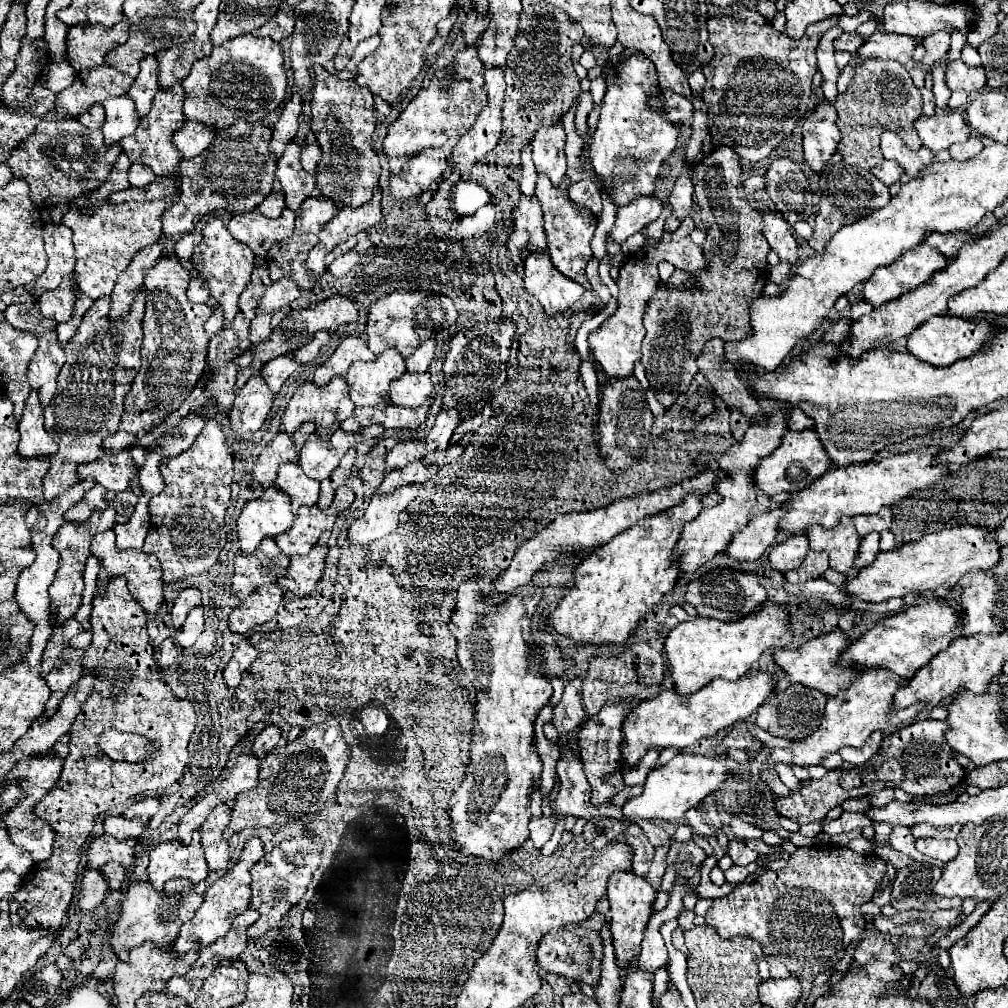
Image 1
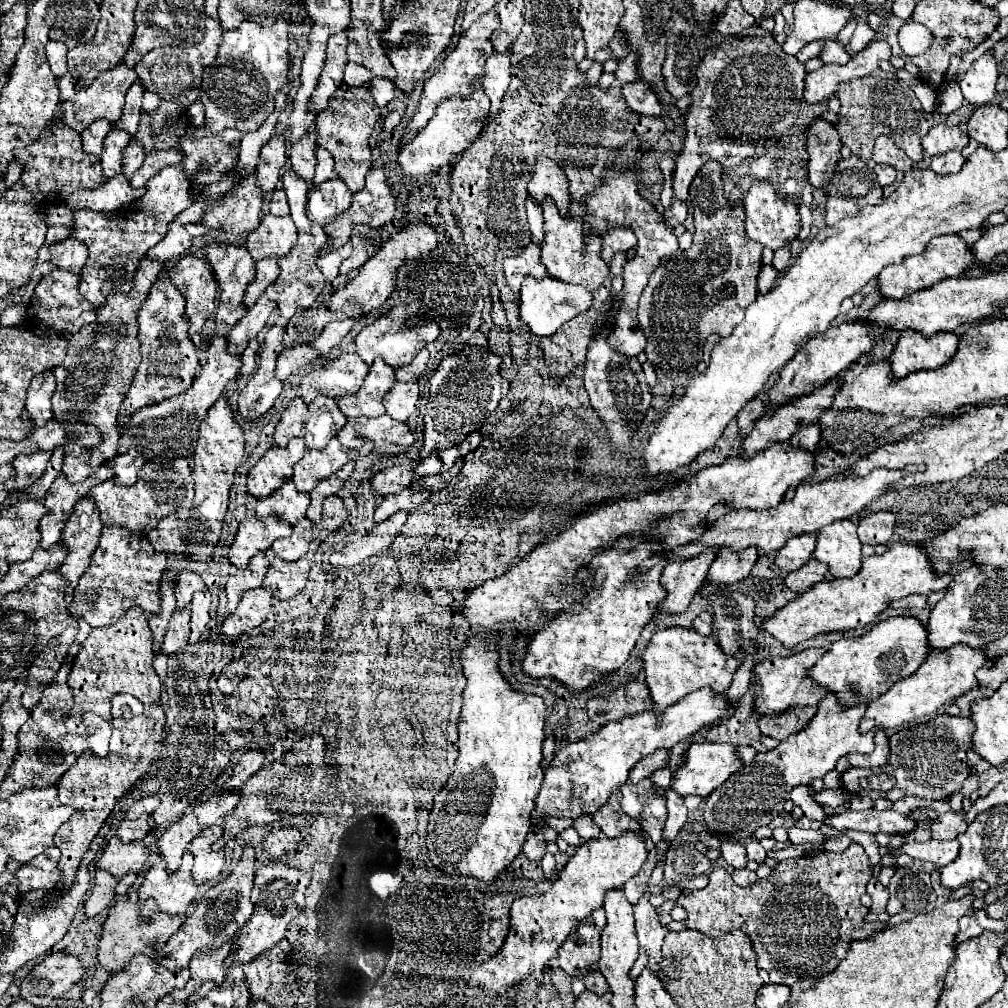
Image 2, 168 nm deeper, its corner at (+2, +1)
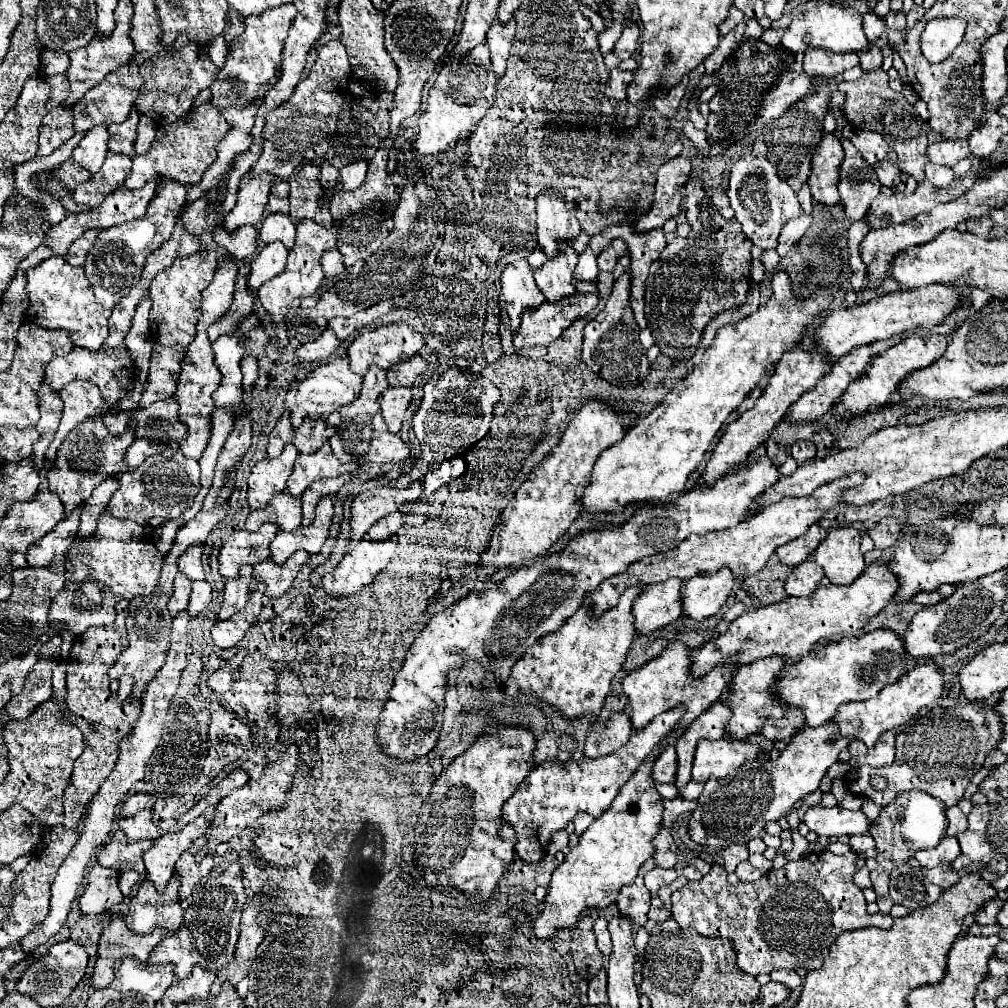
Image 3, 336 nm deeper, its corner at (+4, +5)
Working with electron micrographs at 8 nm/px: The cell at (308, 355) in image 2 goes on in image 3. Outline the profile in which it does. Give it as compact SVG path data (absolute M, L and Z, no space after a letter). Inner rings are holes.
M324 330L322 336L314 342L308 342L308 344L302 344L300 348L294 350L294 356L300 358L300 360L324 360L328 358L336 348L340 346L340 342L336 340L336 336L330 332L330 330Z

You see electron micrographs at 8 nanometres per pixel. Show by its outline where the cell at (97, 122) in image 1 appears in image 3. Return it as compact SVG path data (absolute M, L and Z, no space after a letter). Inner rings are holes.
M96 126L90 128L84 138L78 142L78 146L74 148L72 158L82 164L84 168L88 168L92 174L96 174L106 158L108 152L108 130L106 126Z

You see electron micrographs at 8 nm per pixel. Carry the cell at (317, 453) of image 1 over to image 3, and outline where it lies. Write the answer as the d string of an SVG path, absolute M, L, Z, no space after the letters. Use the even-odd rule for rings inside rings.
M326 442L314 454L300 454L294 462L294 470L288 478L288 492L300 496L314 480L336 476L338 472L338 458L334 456L330 444Z

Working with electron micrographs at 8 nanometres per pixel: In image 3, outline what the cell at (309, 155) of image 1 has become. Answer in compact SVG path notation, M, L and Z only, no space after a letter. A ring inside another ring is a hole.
M324 158L322 164L320 164L319 180L322 187L336 188L338 184L338 170Z

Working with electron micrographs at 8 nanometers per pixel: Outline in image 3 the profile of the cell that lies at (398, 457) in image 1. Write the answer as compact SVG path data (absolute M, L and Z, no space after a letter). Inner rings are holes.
M422 480L412 482L408 488L392 488L392 484L366 490L352 500L352 538L360 540L374 520L380 520L384 514L398 510L402 502L416 502L422 494Z

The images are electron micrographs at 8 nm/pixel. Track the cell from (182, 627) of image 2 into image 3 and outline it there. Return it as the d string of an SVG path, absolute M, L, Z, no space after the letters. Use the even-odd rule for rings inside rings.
M180 572L176 574L174 580L174 596L168 602L168 610L172 616L176 616L178 612L186 610L190 602L190 580L186 580L186 576L182 576Z

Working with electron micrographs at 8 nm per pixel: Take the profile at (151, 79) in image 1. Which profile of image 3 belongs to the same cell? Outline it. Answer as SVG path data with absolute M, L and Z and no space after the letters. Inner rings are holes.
M132 108L130 116L122 124L110 124L108 126L108 132L110 132L108 148L110 148L110 152L122 152L122 154L134 158L134 140L136 140L138 118L140 118L138 110Z

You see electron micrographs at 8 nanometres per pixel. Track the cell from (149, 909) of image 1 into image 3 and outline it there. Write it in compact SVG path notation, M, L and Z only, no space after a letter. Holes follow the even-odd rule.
M112 916L110 924L104 928L100 942L98 942L98 958L96 958L96 966L94 966L94 974L92 974L92 986L94 988L108 986L114 978L112 966L120 958L134 956L142 962L148 960L148 954L162 940L162 936L164 936L162 928L154 928L150 934L144 934L144 936L132 934L126 928L124 918Z

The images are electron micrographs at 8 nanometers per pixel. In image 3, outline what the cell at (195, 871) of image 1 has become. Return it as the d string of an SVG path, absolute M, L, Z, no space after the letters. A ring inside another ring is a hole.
M174 876L164 892L156 892L154 884L144 880L132 896L124 920L134 934L148 934L156 926L172 933L180 928L182 916L184 908L178 900L178 876Z

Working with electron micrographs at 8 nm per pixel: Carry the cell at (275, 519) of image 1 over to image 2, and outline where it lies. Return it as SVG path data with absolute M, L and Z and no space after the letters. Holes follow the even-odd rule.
M250 516L240 523L238 534L230 544L228 560L238 570L244 570L254 554L266 552L274 540L286 538L290 536L290 532L292 528L278 518L268 516L264 520L258 520L256 516Z

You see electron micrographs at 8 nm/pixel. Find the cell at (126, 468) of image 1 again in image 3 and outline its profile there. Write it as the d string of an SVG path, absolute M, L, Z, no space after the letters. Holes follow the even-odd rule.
M134 440L134 444L130 444L130 448L126 450L126 464L128 468L138 468L150 454L154 452L160 452L162 446L158 444L152 444L148 440Z

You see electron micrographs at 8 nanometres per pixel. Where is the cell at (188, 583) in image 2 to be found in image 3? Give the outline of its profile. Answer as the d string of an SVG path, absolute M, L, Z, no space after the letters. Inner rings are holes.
M196 544L194 548L188 548L184 556L180 556L178 570L188 578L188 580L204 580L204 568L202 568L202 544Z

